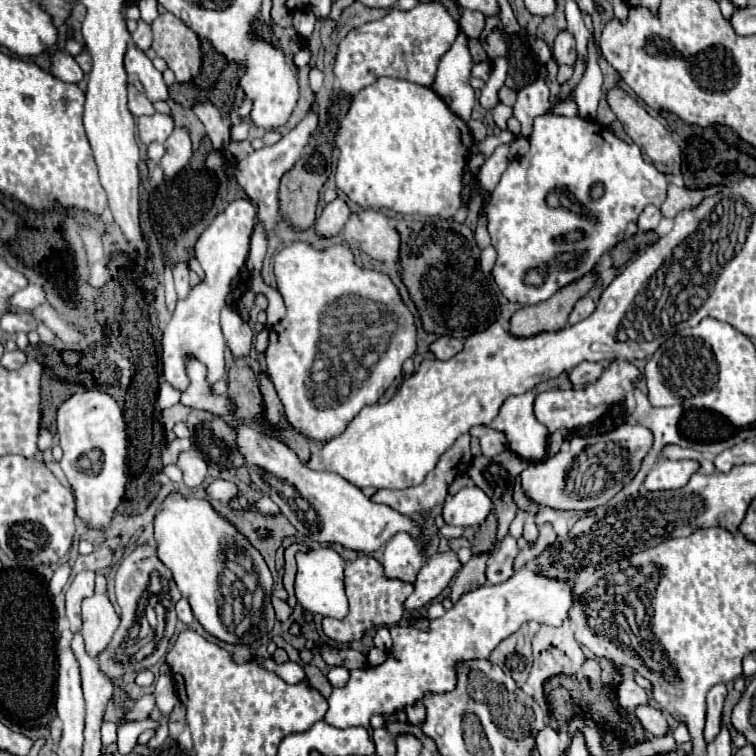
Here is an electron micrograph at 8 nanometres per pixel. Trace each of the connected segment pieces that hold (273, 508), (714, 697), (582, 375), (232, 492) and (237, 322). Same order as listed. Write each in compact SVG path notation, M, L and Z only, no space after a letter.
M263 495L263 497L255 503L255 507L257 507L261 513L269 513L269 515L277 515L277 513L279 513L279 507L277 507L267 495Z
M723 683L711 687L711 691L707 693L707 723L705 723L705 741L707 743L713 741L713 737L719 733L725 697L727 697L727 687Z
M585 361L585 363L581 363L569 371L569 381L573 385L585 385L585 383L595 381L601 375L601 371L603 371L603 367L599 363L587 363Z
M215 479L209 487L207 487L209 495L215 499L235 499L239 497L239 489L235 483L227 481L227 479Z
M225 307L221 311L221 327L223 327L223 337L225 337L227 347L233 353L233 357L241 359L241 357L249 355L249 351L253 347L253 331L239 317L239 313L233 307Z

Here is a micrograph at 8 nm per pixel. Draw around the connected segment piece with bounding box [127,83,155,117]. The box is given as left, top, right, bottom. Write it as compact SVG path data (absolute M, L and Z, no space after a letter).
M133 83L127 85L127 93L129 93L129 111L135 115L135 117L141 117L141 115L151 115L155 113L151 101L147 99L147 95L139 93Z

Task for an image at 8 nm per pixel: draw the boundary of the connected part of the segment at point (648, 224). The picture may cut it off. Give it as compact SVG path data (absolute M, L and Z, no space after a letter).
M649 205L641 215L639 215L639 219L637 219L637 225L639 225L639 229L643 229L643 231L651 231L651 229L657 229L657 225L659 225L659 221L661 221L661 211L659 211L659 207L655 207L655 205Z

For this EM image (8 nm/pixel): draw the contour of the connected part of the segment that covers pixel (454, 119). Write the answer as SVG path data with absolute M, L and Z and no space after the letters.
M379 77L353 97L341 121L335 145L341 151L337 163L337 187L363 209L391 209L395 213L419 213L429 217L453 217L461 205L461 175L473 137L463 119L431 89L397 77Z

